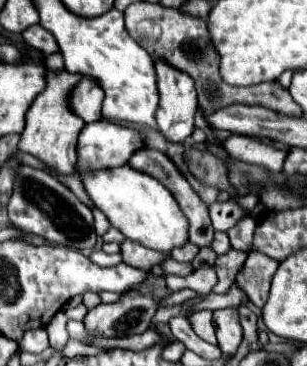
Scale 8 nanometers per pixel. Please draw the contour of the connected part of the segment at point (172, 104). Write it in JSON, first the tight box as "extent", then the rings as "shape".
{"extent":[156,61,198,143],"shape":[[[156,61],[160,107],[156,121],[160,133],[174,143],[182,143],[194,129],[194,115],[198,111],[196,89],[190,75],[166,65],[166,61]]]}

